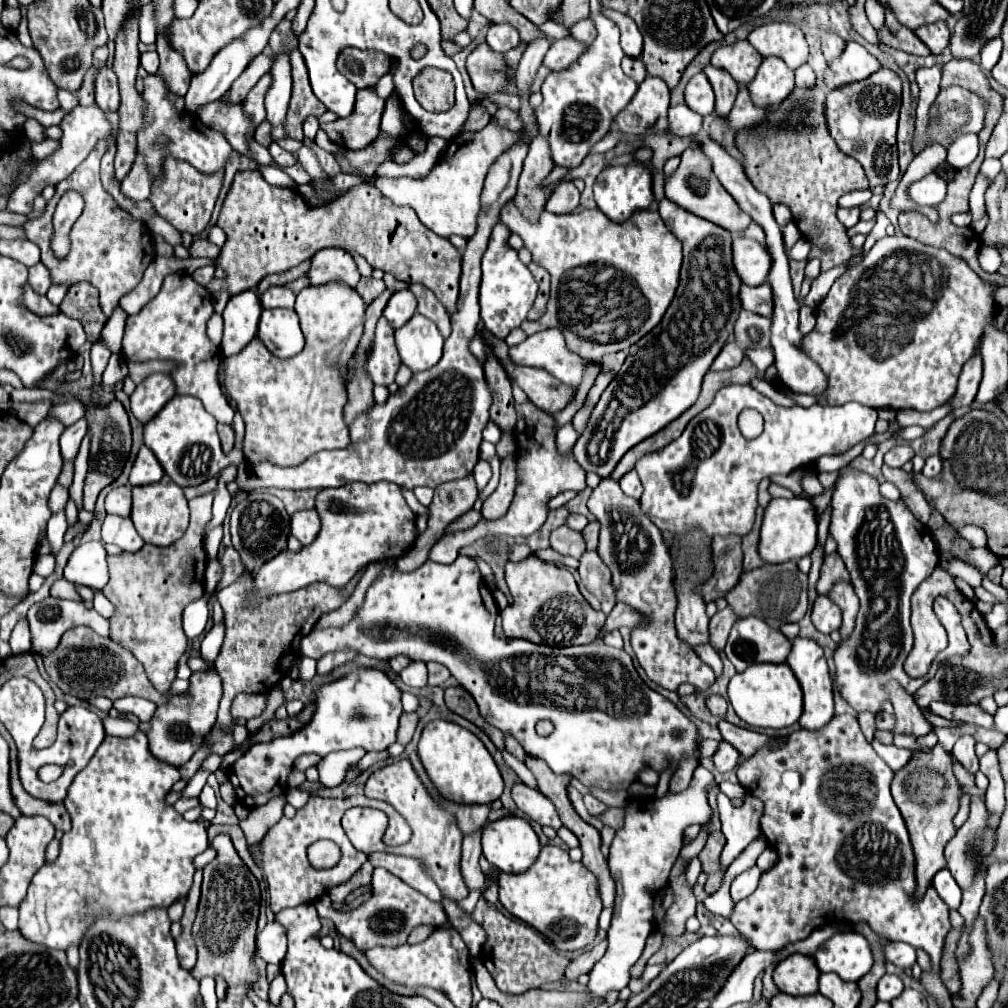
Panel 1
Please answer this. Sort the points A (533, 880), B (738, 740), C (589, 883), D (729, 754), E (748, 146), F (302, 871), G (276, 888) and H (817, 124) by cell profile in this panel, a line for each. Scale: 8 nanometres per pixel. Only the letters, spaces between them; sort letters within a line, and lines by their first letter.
A C
B
D
E H
F G

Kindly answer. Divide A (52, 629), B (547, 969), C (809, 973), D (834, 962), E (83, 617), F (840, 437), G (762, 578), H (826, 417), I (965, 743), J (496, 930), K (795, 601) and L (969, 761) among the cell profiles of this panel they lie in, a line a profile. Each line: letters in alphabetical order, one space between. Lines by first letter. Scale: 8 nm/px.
A E
B J
C
D
F H
G K
I L

